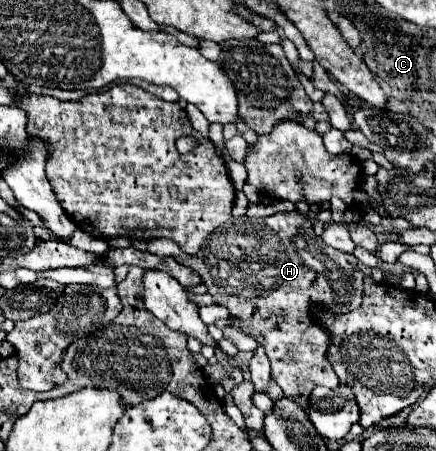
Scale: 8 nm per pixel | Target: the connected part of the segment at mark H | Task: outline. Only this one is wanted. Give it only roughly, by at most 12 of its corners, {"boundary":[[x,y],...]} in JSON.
{"boundary":[[306,215],[232,219],[196,255],[262,343],[272,379],[308,411],[340,385],[314,309],[362,305],[372,269],[324,245]]}

